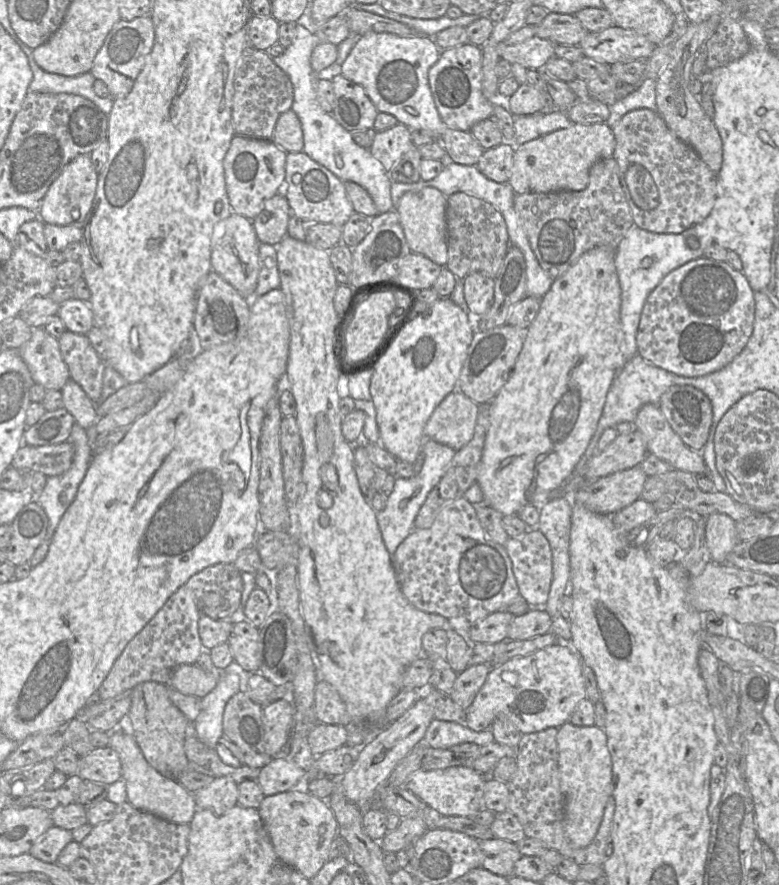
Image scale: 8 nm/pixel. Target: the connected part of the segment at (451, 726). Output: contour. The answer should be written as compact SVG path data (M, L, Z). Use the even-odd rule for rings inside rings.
M433 719L419 743L434 749L449 749L465 742L484 746L495 741L491 728L476 732L457 722Z

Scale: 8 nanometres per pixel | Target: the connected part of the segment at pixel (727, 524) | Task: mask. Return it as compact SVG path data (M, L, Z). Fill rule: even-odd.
M721 513L710 514L705 518L705 535L712 561L724 564L728 554L740 543L736 521Z

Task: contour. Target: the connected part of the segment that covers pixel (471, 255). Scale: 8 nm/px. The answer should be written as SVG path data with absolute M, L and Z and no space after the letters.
M456 192L447 197L446 226L448 260L445 267L460 279L474 272L495 279L510 245L502 214L484 200Z

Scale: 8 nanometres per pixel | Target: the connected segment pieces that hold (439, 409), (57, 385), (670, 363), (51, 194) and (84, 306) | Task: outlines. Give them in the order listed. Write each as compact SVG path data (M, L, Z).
M454 390L434 409L425 425L424 435L458 451L472 439L479 409L479 404Z
M33 328L31 338L19 348L35 384L47 390L61 390L70 379L58 339L43 328Z
M699 257L674 269L666 275L647 297L636 335L637 354L651 364L673 374L684 377L699 377L720 370L729 364L746 346L753 332L755 316L754 291L742 271L734 269L727 261Z
M78 155L64 167L50 185L38 210L38 217L46 224L82 224L92 207L97 183L98 172L92 164L90 155Z
M75 298L66 300L60 304L57 316L63 321L67 331L70 332L86 334L94 327L90 301Z

